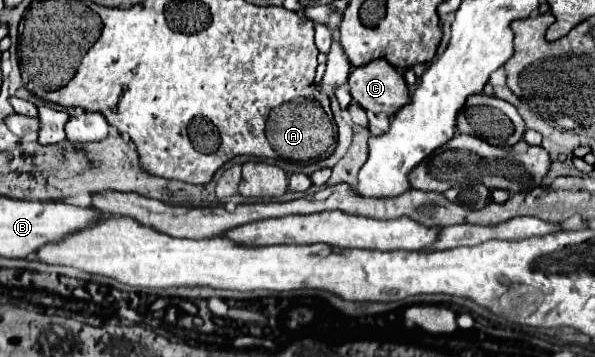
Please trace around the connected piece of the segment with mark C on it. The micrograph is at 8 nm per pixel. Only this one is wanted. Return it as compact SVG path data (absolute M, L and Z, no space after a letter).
M372 60L354 68L348 76L348 86L352 98L374 114L394 114L410 100L402 74L386 60Z

